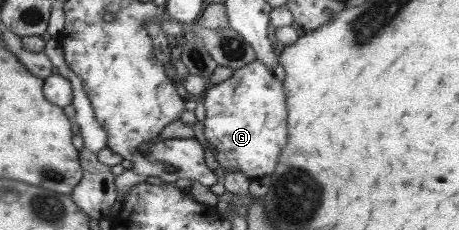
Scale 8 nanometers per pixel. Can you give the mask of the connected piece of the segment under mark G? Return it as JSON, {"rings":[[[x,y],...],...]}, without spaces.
{"rings":[[[251,61],[245,67],[237,69],[229,80],[209,86],[201,106],[206,109],[204,134],[206,139],[215,145],[215,159],[226,173],[241,171],[245,177],[257,179],[271,175],[277,167],[279,155],[287,145],[287,103],[285,103],[283,81],[279,81],[269,67],[261,61]]]}

